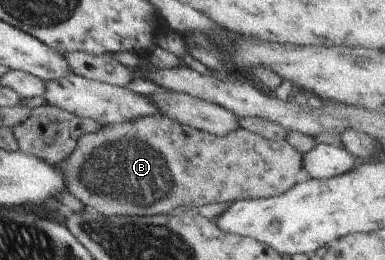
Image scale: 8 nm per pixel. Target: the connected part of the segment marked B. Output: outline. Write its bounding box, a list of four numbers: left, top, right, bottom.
[56,113,301,217]

